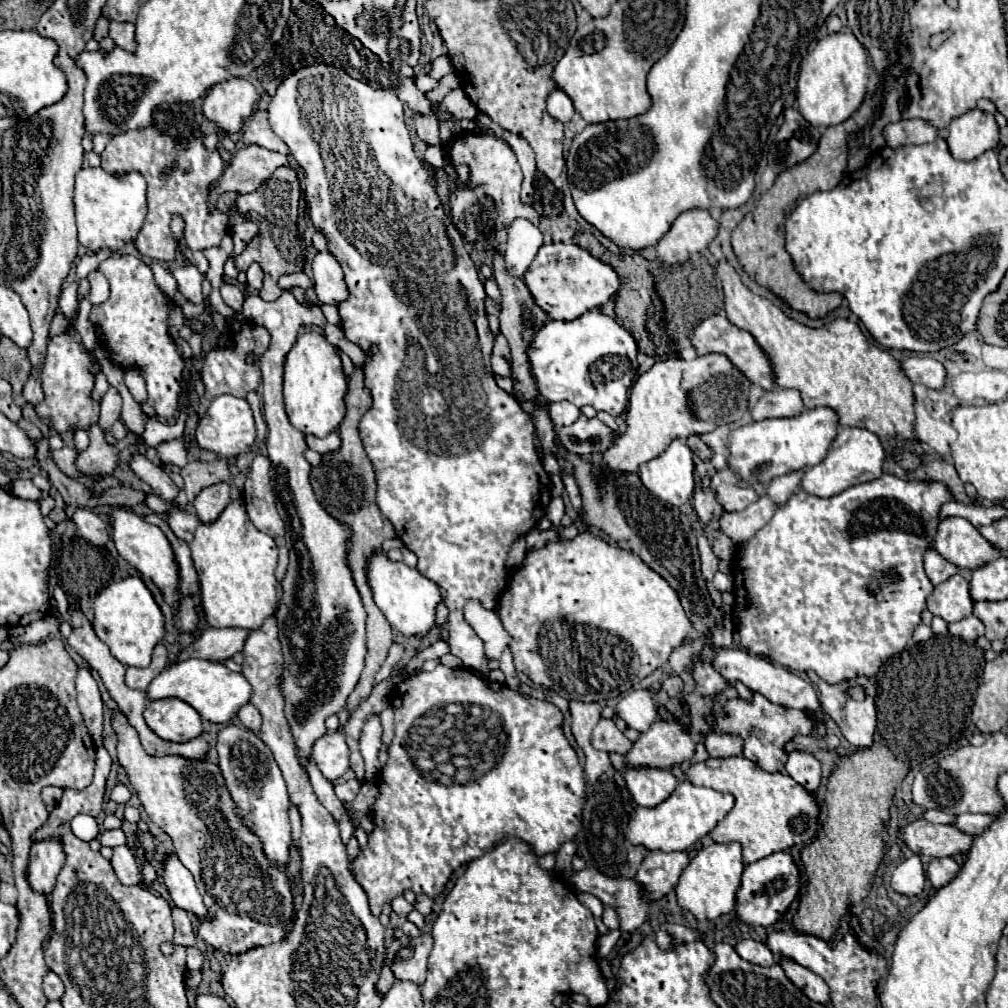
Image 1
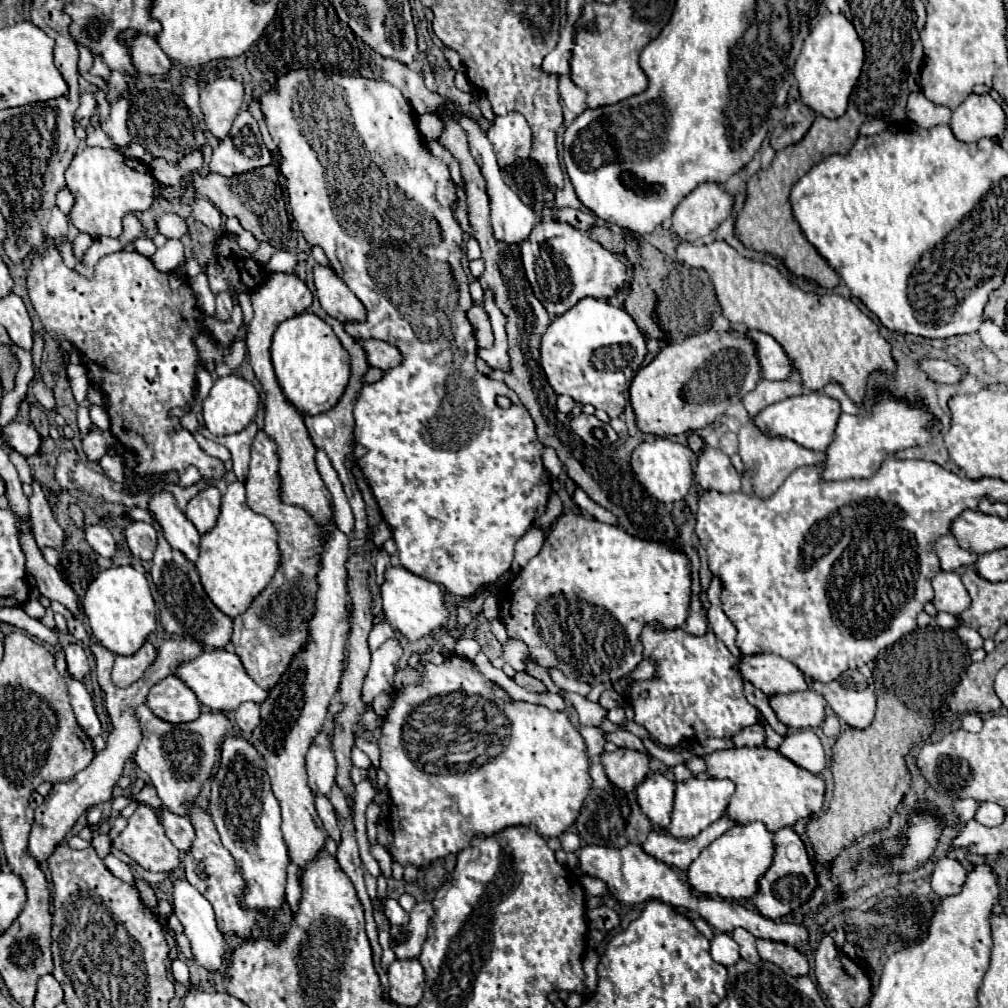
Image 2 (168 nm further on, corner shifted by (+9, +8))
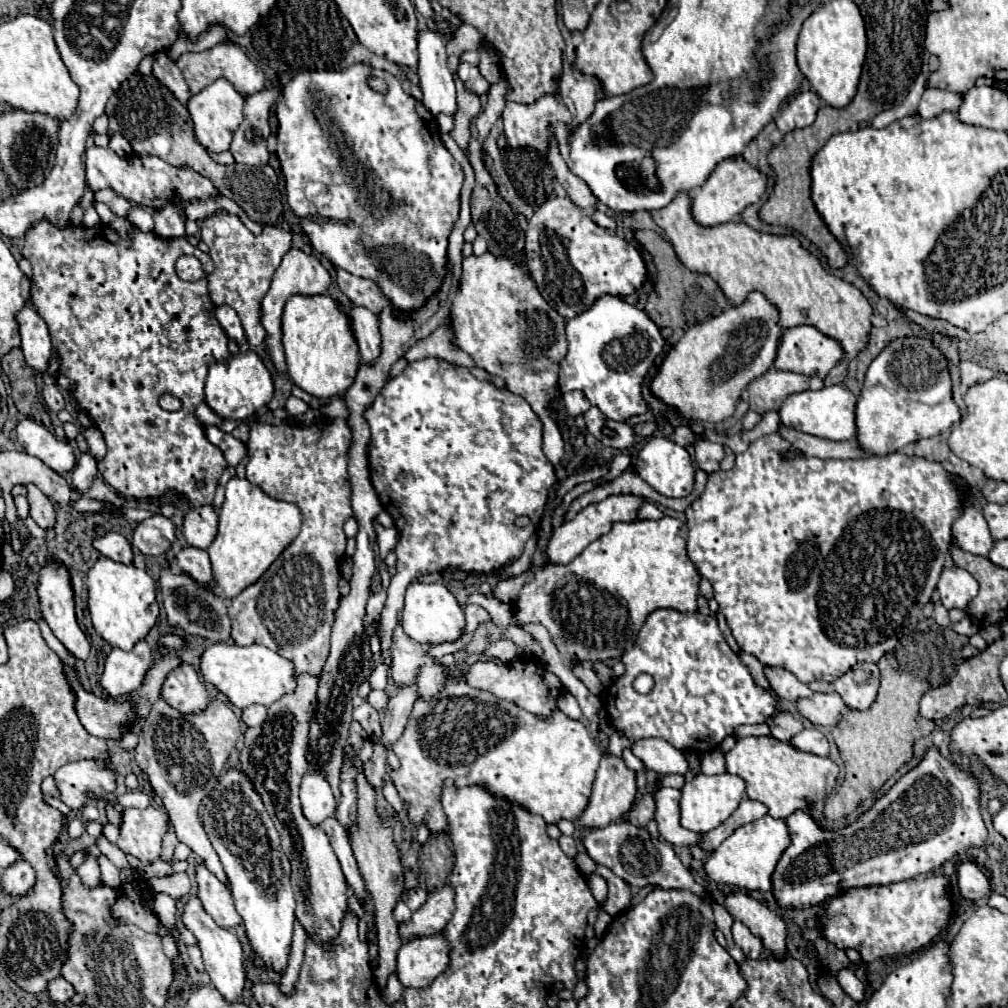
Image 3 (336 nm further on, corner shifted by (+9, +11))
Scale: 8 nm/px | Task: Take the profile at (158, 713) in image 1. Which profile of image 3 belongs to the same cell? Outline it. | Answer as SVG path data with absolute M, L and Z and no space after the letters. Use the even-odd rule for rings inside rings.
M181 663L167 675L161 689L161 699L181 713L201 713L209 705L199 673L187 663Z

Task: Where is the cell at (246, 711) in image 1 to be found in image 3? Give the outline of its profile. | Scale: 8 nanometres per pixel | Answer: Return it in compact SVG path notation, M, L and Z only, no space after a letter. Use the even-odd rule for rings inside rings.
M249 705L243 709L243 721L247 727L259 727L267 717L265 705Z

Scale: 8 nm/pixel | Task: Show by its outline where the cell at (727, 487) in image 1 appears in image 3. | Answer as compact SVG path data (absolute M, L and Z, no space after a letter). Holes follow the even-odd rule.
M699 439L695 443L695 461L697 461L697 467L703 469L705 473L715 473L719 471L721 467L721 461L725 457L725 451L723 451L723 445L721 443L713 443L709 439Z

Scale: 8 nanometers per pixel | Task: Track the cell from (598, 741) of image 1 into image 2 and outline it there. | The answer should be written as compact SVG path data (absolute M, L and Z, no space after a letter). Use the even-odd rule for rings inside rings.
M619 730L619 732L609 732L605 734L607 740L611 740L613 744L617 744L619 748L629 748L629 750L639 750L645 752L645 746L641 742L641 738L637 738L635 734L627 732L627 730Z

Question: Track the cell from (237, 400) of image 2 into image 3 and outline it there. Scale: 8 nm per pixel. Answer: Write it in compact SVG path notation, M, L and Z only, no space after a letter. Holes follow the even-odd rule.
M255 351L235 355L231 361L217 363L209 369L205 383L205 403L221 417L229 421L245 421L263 409L273 397L273 381L267 367L261 363Z

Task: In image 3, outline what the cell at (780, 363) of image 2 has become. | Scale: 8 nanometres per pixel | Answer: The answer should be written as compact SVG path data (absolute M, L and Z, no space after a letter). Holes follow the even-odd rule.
M801 325L783 329L777 347L775 369L793 371L807 377L825 377L843 357L837 341L825 337L815 327Z

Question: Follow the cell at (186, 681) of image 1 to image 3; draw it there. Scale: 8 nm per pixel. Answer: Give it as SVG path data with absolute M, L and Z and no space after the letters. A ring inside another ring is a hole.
M215 643L207 647L201 655L201 675L207 683L215 685L227 699L235 705L245 709L247 705L259 703L259 705L271 705L285 693L291 693L295 689L295 673L293 663L279 657L271 649L263 645L251 645L251 647L239 647L239 645L227 645L227 643Z

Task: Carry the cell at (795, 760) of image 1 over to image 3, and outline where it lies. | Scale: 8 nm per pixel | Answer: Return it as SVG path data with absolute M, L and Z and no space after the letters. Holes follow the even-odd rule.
M815 727L803 729L789 743L795 749L805 751L805 753L813 753L813 755L821 755L821 757L829 755L829 741L827 741L827 737L819 729L815 729Z

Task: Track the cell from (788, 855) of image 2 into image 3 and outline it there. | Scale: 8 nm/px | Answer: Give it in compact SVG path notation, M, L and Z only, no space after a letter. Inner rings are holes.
M929 749L925 759L903 775L887 795L875 801L873 809L857 819L857 823L841 829L841 833L823 831L805 813L797 811L787 819L791 843L781 855L773 873L773 897L781 909L809 909L831 901L845 893L845 889L891 885L897 881L909 881L919 875L931 875L937 867L953 859L967 847L979 847L987 839L987 829L979 813L979 787L975 777L949 765L937 749Z

